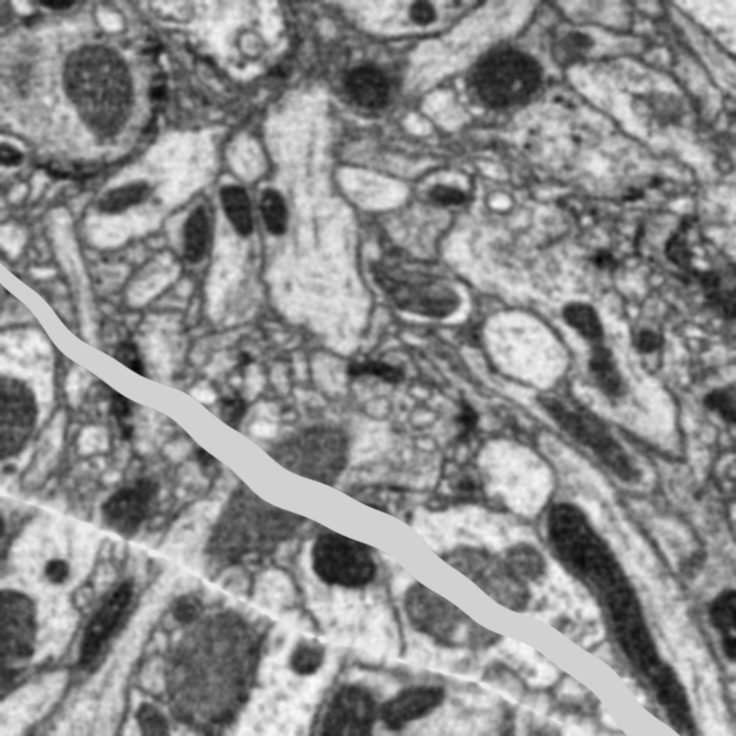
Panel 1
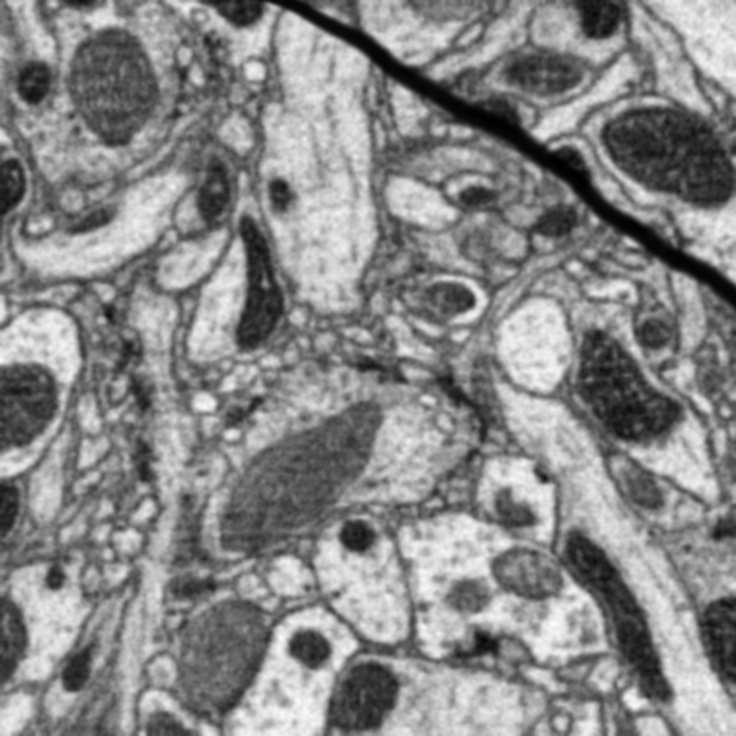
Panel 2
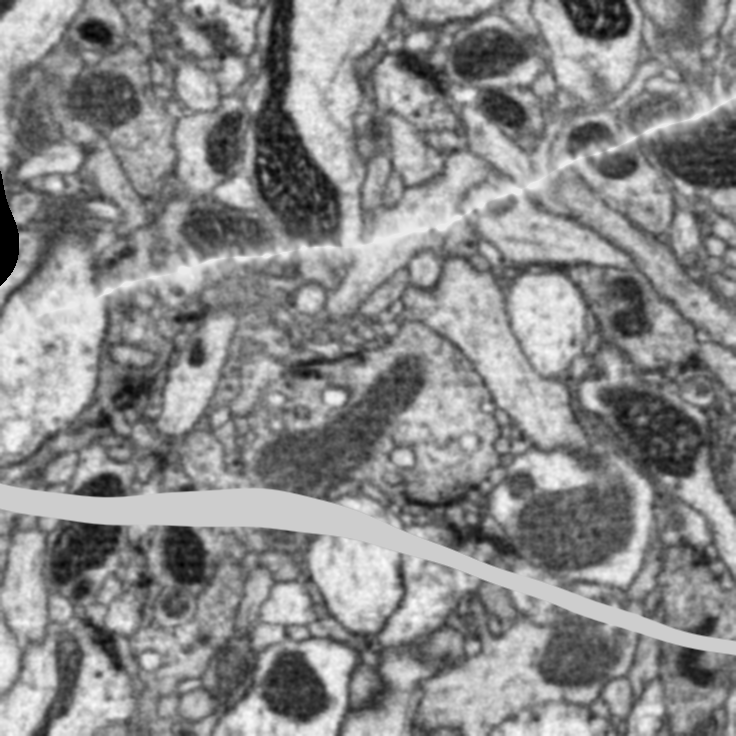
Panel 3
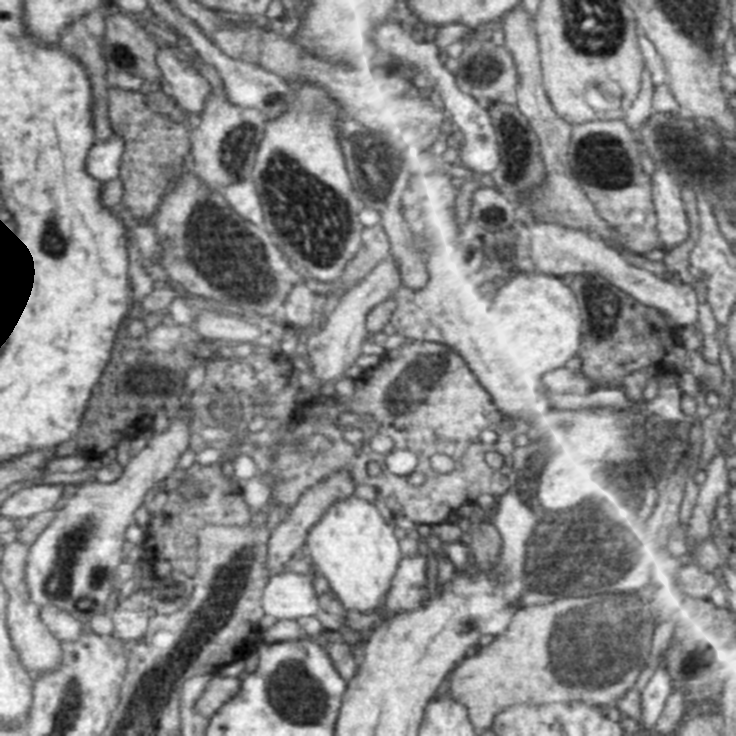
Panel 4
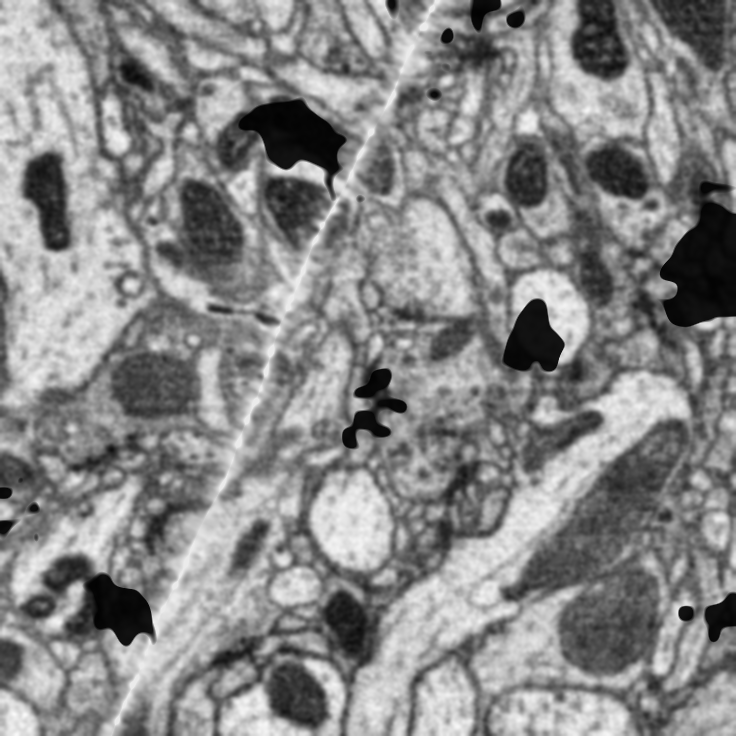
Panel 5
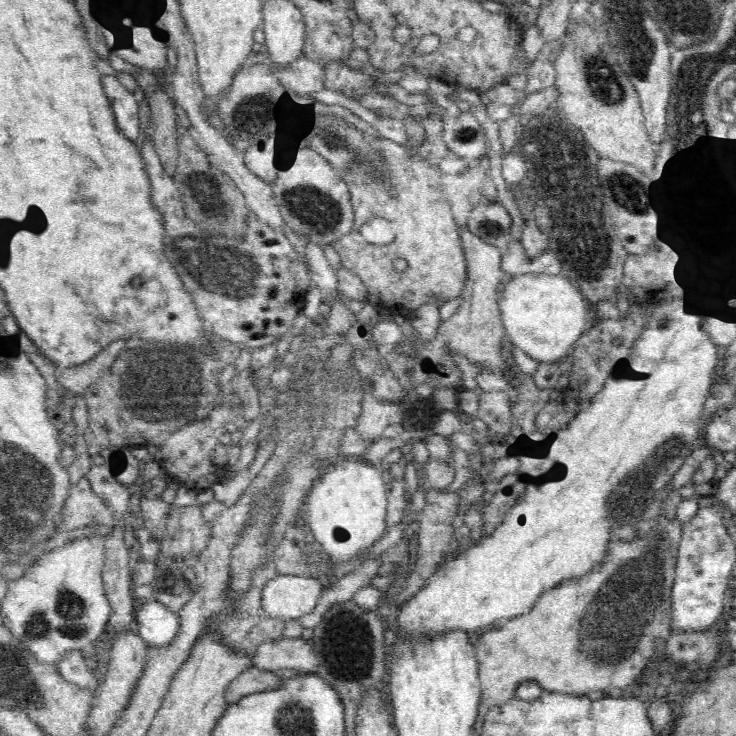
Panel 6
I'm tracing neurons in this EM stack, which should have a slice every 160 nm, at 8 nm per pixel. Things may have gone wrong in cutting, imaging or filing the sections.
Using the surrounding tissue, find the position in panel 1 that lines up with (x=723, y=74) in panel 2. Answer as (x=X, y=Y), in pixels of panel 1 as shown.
(x=731, y=51)

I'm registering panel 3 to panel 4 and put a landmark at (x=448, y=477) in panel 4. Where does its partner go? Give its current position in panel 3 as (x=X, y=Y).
(x=451, y=464)

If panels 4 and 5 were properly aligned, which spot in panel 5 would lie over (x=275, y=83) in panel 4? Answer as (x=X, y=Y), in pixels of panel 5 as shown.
(x=269, y=84)

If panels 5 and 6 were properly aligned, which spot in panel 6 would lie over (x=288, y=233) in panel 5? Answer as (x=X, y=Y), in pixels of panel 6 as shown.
(x=291, y=226)

